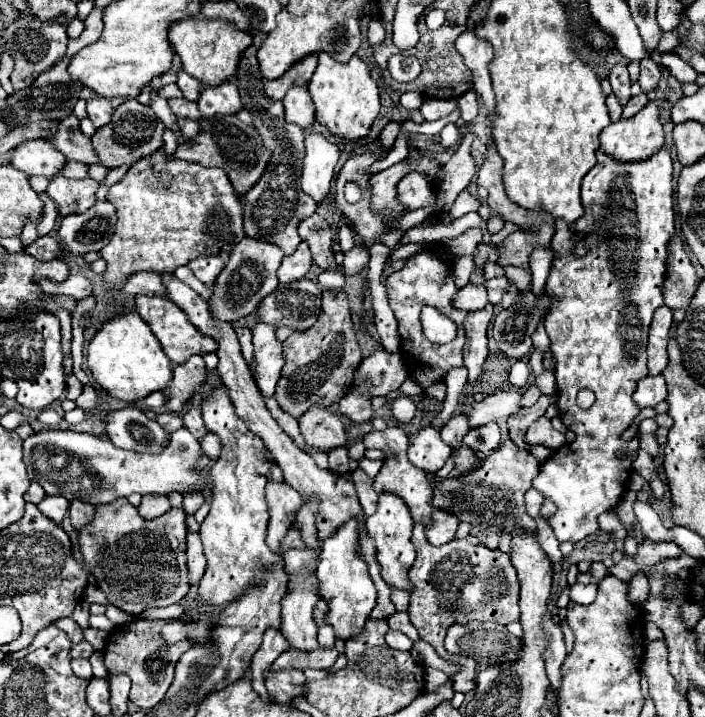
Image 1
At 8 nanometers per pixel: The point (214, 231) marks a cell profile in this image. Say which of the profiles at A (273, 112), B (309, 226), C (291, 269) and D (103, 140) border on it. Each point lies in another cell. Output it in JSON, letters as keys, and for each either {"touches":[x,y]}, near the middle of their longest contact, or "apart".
{"A":{"touches":[242,216]},"B":"apart","C":"apart","D":{"touches":[147,156]}}

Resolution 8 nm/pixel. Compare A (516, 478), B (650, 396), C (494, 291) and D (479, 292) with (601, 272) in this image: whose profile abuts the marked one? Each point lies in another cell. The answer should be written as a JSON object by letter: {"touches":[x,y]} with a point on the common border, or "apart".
{"A":{"touches":[537,474]},"B":{"touches":[634,390]},"C":"apart","D":"apart"}

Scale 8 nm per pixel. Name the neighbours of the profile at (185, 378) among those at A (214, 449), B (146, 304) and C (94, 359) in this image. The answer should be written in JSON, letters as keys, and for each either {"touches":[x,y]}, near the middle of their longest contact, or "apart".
{"A":"apart","B":{"touches":[189,359]},"C":{"touches":[171,379]}}

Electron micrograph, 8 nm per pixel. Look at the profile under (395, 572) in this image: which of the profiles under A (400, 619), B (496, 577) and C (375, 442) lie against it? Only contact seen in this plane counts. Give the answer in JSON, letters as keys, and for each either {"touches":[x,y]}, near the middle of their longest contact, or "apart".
{"A":"apart","B":{"touches":[413,561]},"C":{"touches":[403,502]}}

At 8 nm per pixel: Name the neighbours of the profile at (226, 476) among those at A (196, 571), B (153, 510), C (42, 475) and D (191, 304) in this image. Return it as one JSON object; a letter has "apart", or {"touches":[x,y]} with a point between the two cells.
{"A":{"touches":[203,556]},"B":"apart","C":{"touches":[207,480]},"D":{"touches":[247,425]}}

